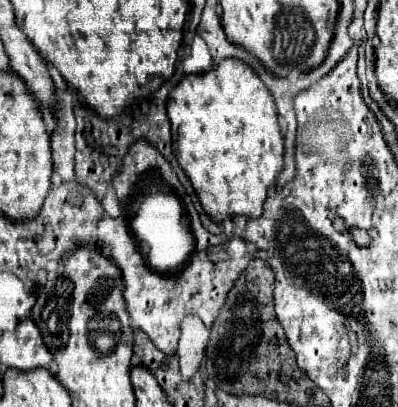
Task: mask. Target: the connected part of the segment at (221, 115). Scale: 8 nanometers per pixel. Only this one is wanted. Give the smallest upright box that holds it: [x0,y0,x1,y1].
[168,59,284,223]

